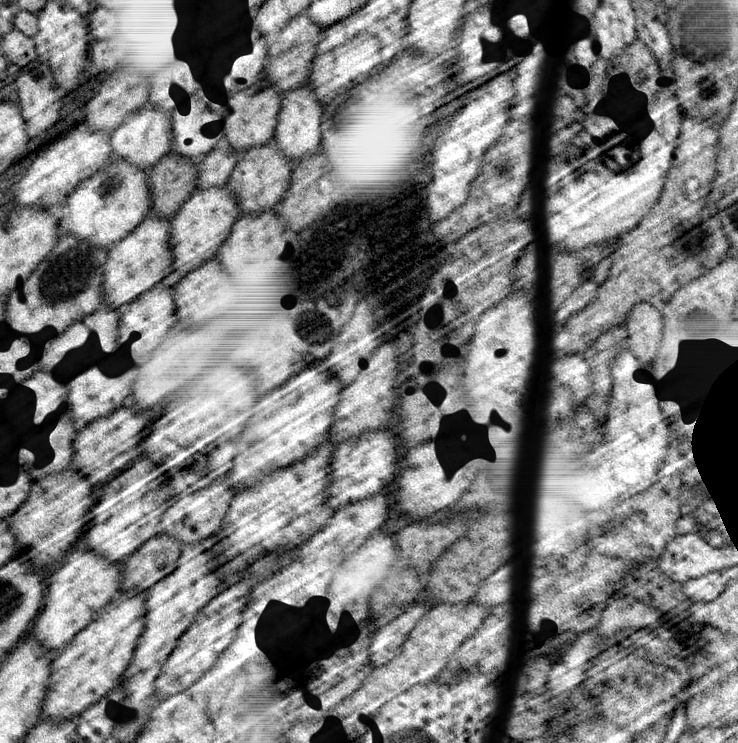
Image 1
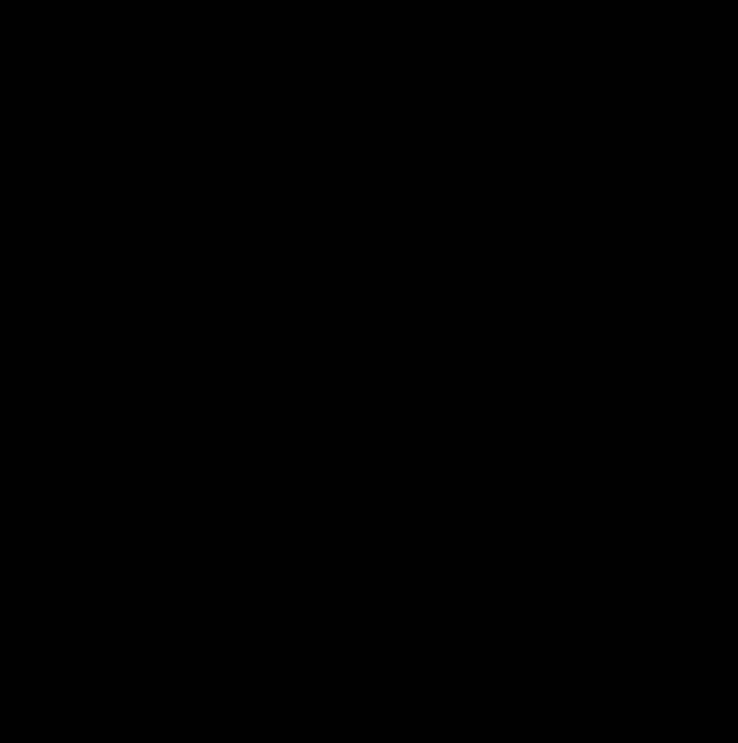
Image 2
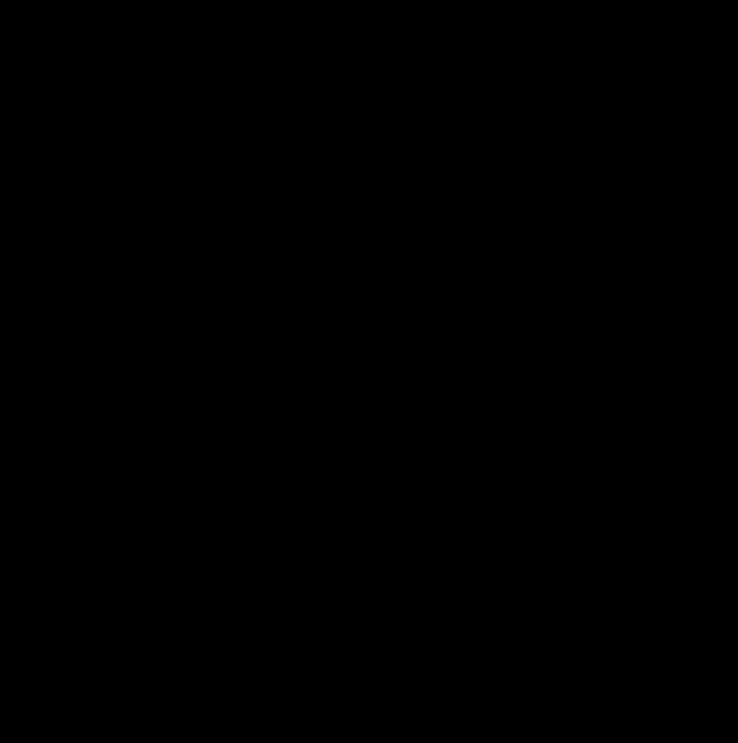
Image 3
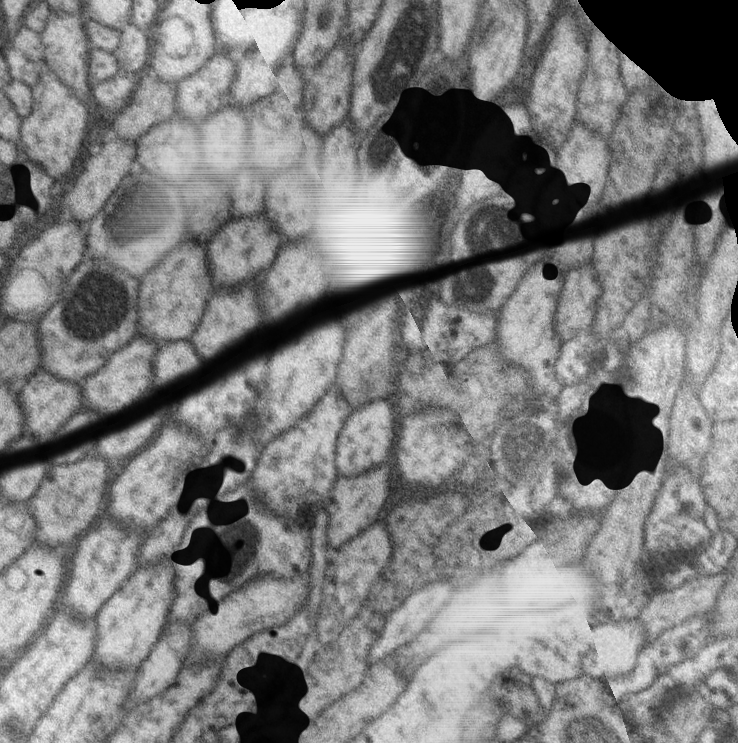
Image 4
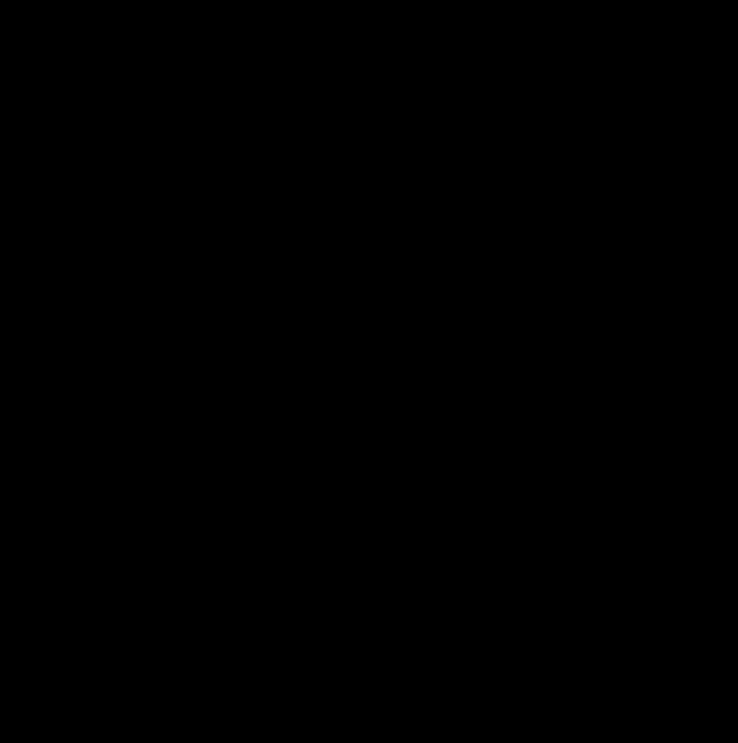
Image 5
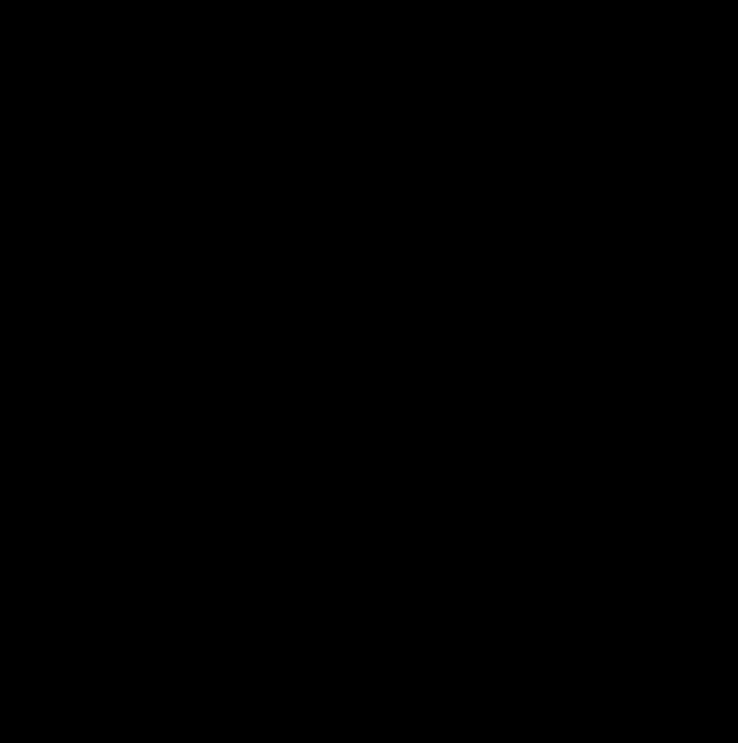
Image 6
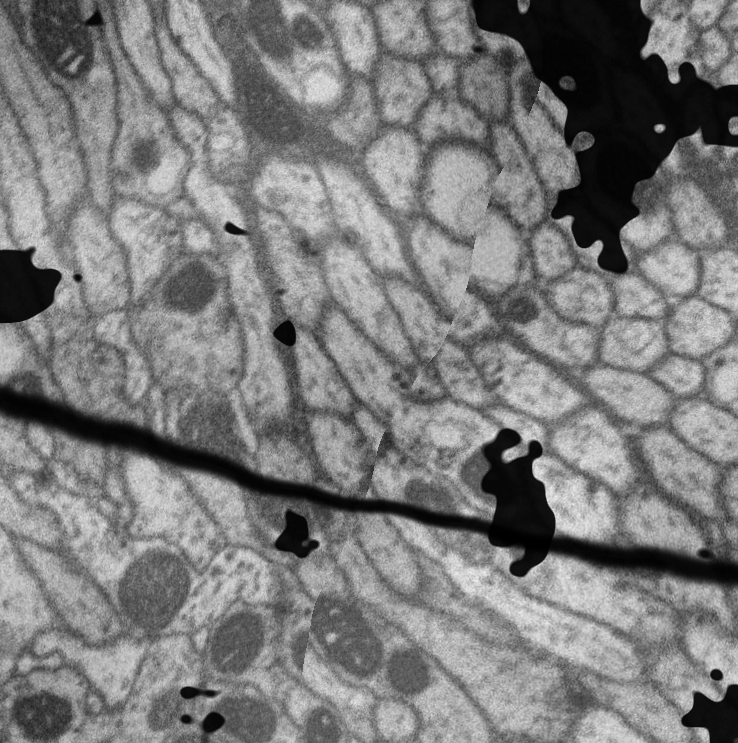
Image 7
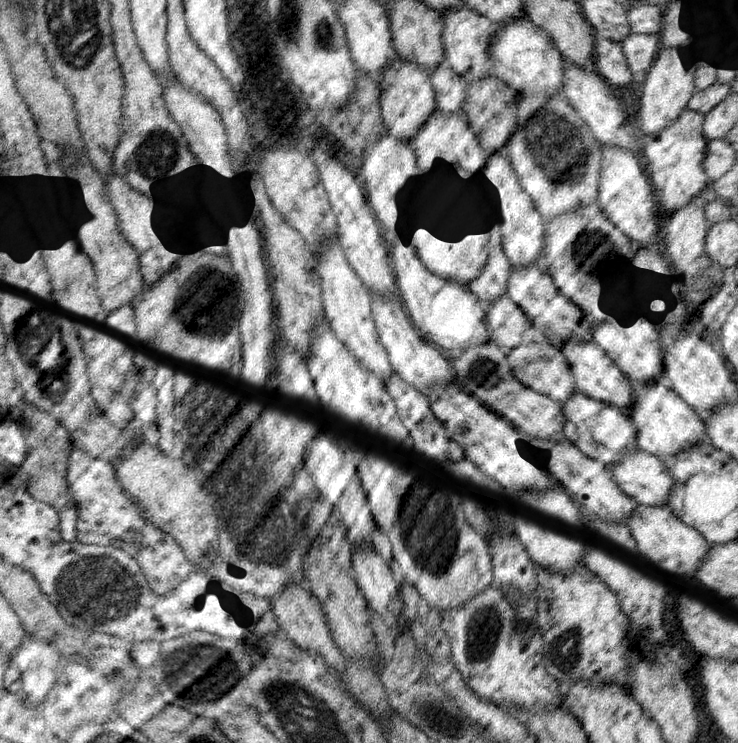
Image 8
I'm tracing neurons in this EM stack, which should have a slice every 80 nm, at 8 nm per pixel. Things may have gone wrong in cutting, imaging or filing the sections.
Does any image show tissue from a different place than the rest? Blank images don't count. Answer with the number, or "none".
none

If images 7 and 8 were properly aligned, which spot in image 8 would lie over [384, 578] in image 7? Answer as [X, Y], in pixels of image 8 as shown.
[358, 670]

